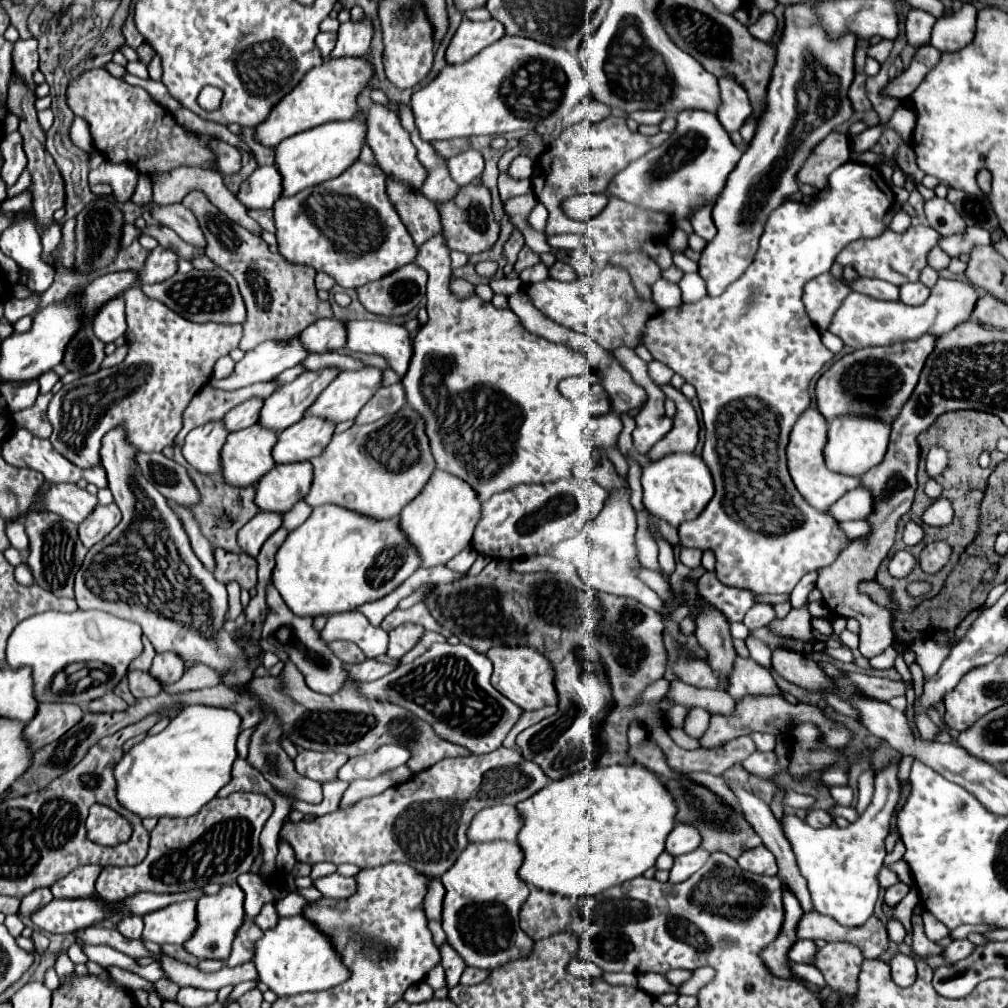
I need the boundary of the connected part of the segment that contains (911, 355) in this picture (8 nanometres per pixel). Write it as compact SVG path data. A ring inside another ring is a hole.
M923 335L917 341L895 343L889 347L867 347L857 349L853 353L837 359L817 381L815 397L817 411L827 419L835 419L839 415L863 415L873 417L883 423L893 423L899 417L903 403L911 397L919 373L925 365L925 359L935 347L933 335Z

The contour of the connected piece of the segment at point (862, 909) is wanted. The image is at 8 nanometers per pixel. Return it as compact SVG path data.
M891 761L883 771L875 775L875 793L864 813L845 829L821 827L815 829L795 813L779 819L787 841L797 857L801 875L809 883L813 905L819 913L835 917L841 925L857 927L863 925L871 915L879 897L879 871L885 861L885 837L891 831L893 811L899 801L899 763Z

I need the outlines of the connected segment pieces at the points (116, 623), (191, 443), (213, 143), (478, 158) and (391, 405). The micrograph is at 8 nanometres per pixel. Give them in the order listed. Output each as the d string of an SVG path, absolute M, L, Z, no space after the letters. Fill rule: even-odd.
M47 611L39 615L31 615L21 621L7 643L7 665L11 669L31 667L33 673L33 695L39 703L89 703L93 699L103 697L109 693L121 677L127 673L129 663L143 651L141 645L141 627L117 619L103 611L73 611L73 613L59 613ZM71 663L85 665L85 679L71 679L65 689L55 689L53 693L53 679L59 671L63 671ZM103 663L103 665L91 665ZM81 681L81 683L75 683Z
M221 421L201 425L193 429L183 445L183 457L191 467L203 475L221 471L221 447L227 439L227 429Z
M217 137L209 141L209 147L211 147L213 155L217 155L219 171L223 175L239 171L239 167L241 167L241 153L235 147L231 147L229 143L225 143L223 139L217 139Z
M469 149L465 153L459 153L457 157L447 159L447 165L449 165L449 173L451 173L453 181L457 185L463 185L463 183L469 183L481 175L483 155L475 149Z
M401 383L381 387L365 405L363 411L359 411L359 417L355 417L355 425L367 425L373 423L385 415L397 413L405 405L405 391Z

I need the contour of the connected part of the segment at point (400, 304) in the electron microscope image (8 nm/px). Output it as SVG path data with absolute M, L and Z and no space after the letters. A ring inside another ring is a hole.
M409 263L375 283L359 287L357 297L371 313L387 317L405 315L425 299L425 283L427 273L419 265Z

